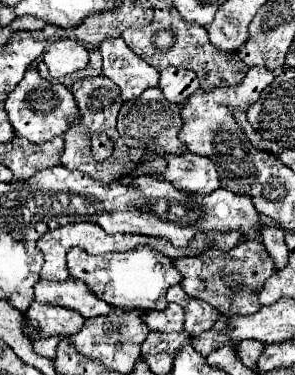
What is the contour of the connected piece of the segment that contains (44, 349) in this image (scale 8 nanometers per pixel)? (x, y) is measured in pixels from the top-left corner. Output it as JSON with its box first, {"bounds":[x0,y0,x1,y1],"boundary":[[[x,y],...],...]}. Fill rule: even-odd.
{"bounds":[35,338,59,358],"boundary":[[[47,338],[47,340],[35,340],[35,352],[45,358],[55,358],[55,348],[59,344],[59,338]]]}

